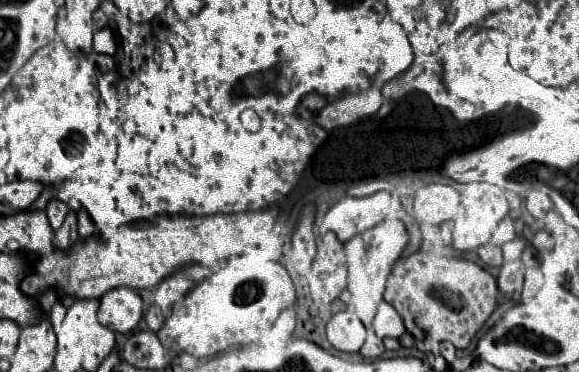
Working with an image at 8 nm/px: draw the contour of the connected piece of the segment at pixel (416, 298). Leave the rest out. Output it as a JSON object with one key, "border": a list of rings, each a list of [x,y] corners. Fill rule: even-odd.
{"border":[[[413,252],[399,258],[387,278],[385,300],[405,318],[413,320],[433,340],[449,340],[455,348],[467,348],[475,332],[485,324],[497,304],[505,300],[495,278],[481,266],[463,258]]]}

